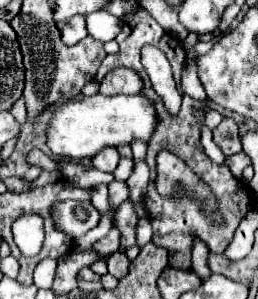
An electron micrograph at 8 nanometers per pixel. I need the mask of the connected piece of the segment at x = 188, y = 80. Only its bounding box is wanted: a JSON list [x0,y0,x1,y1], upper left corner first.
[181,60,207,102]

